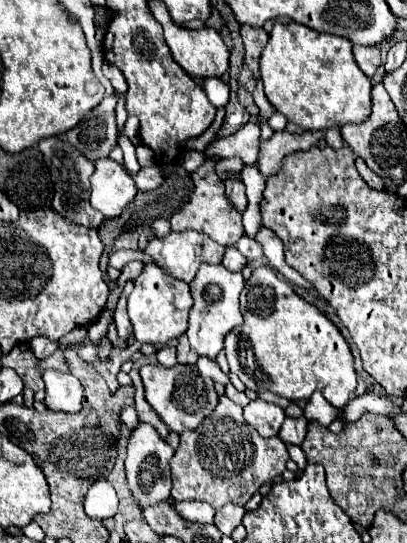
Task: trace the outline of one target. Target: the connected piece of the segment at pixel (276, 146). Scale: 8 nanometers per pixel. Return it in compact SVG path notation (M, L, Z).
M286 130L274 132L274 136L266 142L260 142L260 154L258 164L264 178L274 176L274 170L280 170L280 162L286 154L296 150L310 150L310 144L316 144L322 138L320 132L302 132L302 134L290 134Z

